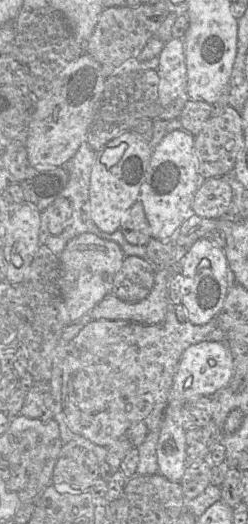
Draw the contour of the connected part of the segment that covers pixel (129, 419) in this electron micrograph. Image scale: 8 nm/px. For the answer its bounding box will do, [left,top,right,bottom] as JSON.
[61,302,217,447]

